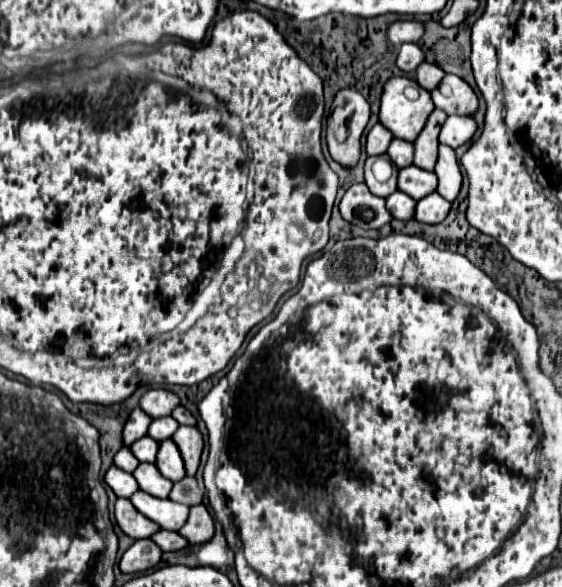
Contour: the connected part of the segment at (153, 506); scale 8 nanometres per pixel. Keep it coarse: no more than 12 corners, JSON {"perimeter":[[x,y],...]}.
{"perimeter":[[141,490],[131,502],[163,530],[177,532],[187,522],[189,506]]}

